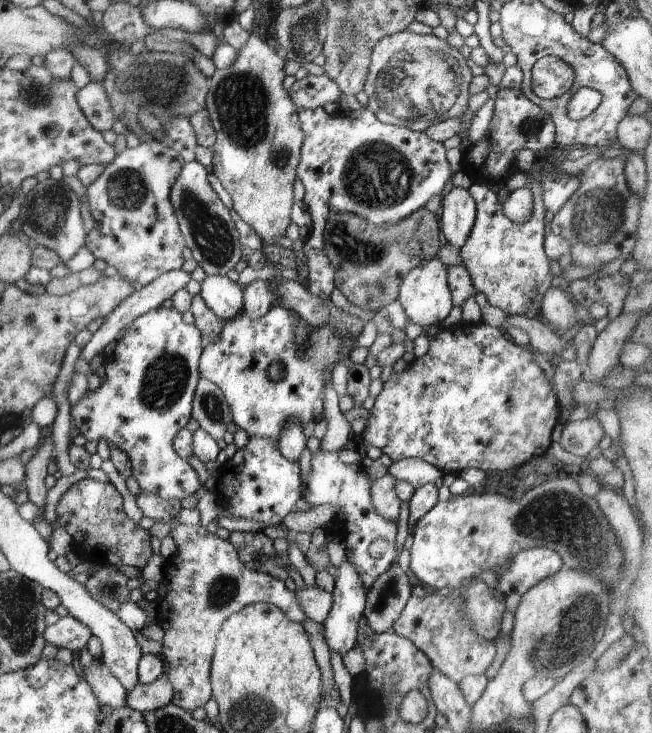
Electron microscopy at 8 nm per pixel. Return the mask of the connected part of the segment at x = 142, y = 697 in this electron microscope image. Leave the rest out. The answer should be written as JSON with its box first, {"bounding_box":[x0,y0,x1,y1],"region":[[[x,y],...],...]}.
{"bounding_box":[126,656,175,712],"region":[[[159,656],[164,664],[164,672],[156,680],[148,684],[138,683],[126,696],[126,705],[132,710],[154,712],[158,708],[168,706],[175,695],[173,686],[166,676],[166,658]]]}

